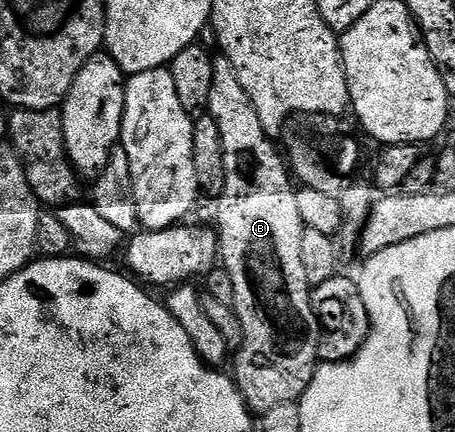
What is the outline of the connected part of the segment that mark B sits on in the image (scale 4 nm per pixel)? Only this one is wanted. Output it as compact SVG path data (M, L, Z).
M217 56L214 57L213 67L215 68L215 76L211 80L211 100L209 101L207 113L213 117L215 124L219 124L219 136L223 140L223 172L225 173L223 192L216 195L215 198L215 202L217 202L215 229L219 235L219 254L223 259L223 269L231 276L231 284L235 284L235 300L232 307L236 310L238 316L241 317L241 323L243 324L243 344L240 350L236 351L231 374L250 411L254 415L260 416L271 412L271 408L277 407L278 404L297 402L303 397L305 390L311 384L313 373L319 365L317 353L319 352L319 340L321 339L321 325L317 319L317 310L313 306L313 292L307 280L307 268L303 268L303 232L307 227L303 224L303 216L299 216L297 190L295 189L294 179L287 169L286 159L283 157L281 150L280 154L273 147L276 146L274 139L270 138L269 133L263 128L263 124L259 124L259 112L255 112L247 92L243 92L243 84L239 84L239 76L235 72L233 65L225 57Z

